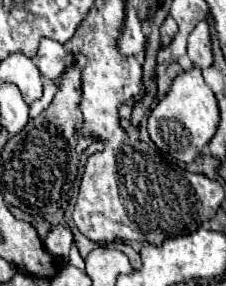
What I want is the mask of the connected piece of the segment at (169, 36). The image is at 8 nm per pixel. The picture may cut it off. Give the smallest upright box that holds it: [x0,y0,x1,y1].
[161,17,179,45]

